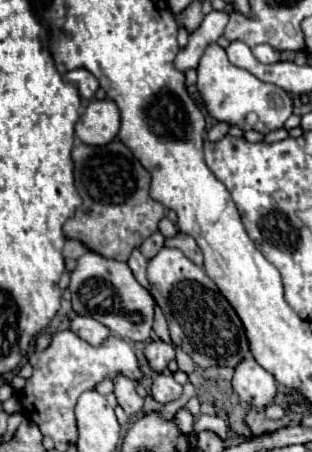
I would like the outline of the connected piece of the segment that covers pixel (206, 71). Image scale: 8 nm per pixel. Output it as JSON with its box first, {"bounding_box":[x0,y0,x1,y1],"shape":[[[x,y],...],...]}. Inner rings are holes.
{"bounding_box":[196,43,293,133],"shape":[[[210,43],[206,47],[204,55],[200,57],[196,71],[198,71],[198,83],[196,83],[198,91],[206,103],[208,113],[218,121],[228,121],[230,125],[238,125],[244,131],[256,129],[260,133],[270,133],[274,129],[284,127],[286,119],[292,115],[293,101],[284,89],[270,85],[270,83],[262,83],[260,79],[256,79],[246,69],[232,65],[226,57],[226,51],[218,43]],[[250,113],[258,115],[256,125],[246,123],[246,117]]]}

